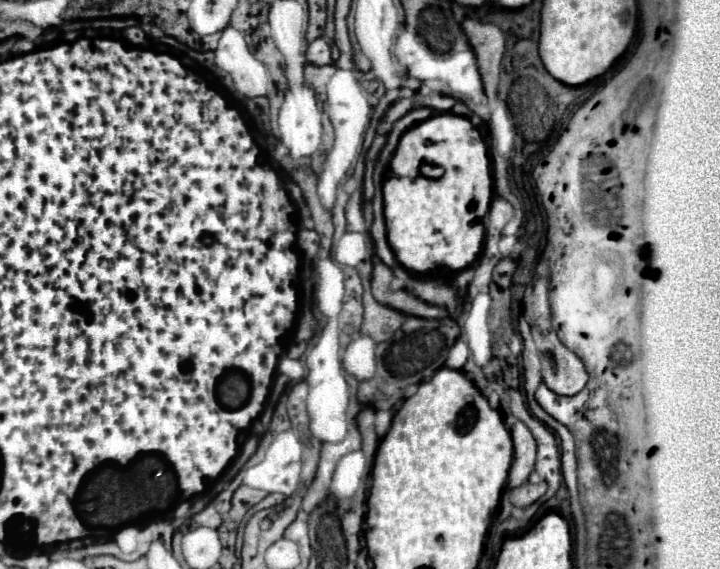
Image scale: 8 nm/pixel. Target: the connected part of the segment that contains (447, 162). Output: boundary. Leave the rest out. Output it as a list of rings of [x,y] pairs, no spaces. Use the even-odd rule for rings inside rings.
[[[436,114],[404,132],[390,160],[390,176],[388,182],[384,182],[382,192],[388,244],[406,270],[412,274],[438,274],[440,268],[458,272],[476,260],[484,242],[482,218],[488,214],[492,200],[492,174],[487,145],[468,118],[456,114]],[[422,164],[442,166],[444,174],[440,178],[428,178],[420,172]]]

